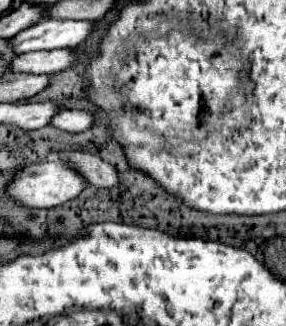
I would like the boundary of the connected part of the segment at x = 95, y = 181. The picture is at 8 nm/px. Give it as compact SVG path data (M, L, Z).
M70 152L66 158L92 186L102 186L102 188L120 186L120 176L116 174L116 168L104 162L100 156L88 152Z

